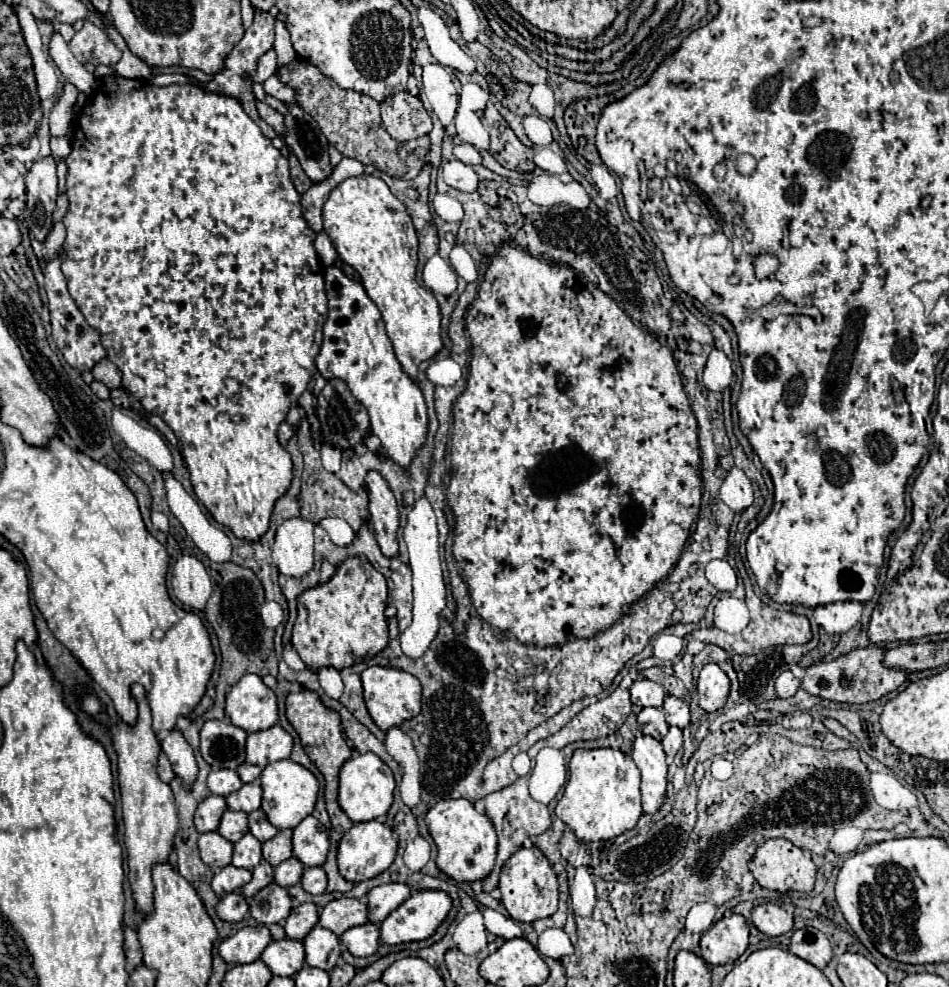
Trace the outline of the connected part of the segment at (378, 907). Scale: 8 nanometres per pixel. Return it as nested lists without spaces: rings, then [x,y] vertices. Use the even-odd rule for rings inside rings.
[[[388,883],[388,885],[374,887],[366,895],[368,909],[370,909],[370,921],[384,921],[384,917],[388,917],[410,895],[412,891],[406,883]]]

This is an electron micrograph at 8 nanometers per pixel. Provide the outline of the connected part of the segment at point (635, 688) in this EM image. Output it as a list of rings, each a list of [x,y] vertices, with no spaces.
[[[638,679],[630,687],[630,699],[640,707],[662,707],[664,695],[664,687],[650,679]]]

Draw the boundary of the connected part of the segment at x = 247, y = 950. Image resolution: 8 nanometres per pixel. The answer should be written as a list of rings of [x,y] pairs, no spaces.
[[[244,927],[232,937],[224,939],[218,947],[220,957],[228,965],[240,965],[240,963],[252,963],[260,959],[266,945],[272,941],[268,927]]]

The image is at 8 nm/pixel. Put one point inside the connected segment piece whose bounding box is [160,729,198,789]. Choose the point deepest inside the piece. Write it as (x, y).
(182, 758)

